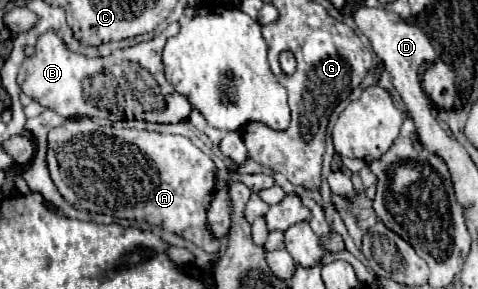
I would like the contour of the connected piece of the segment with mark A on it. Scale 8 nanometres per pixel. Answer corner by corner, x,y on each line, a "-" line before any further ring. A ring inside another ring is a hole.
72,118
48,134
48,168
58,192
74,208
108,214
118,220
142,220
156,224
194,242
208,254
216,254
220,250
220,238
216,238
206,224
206,208
210,206
216,190
216,166
184,136
114,128
92,118

